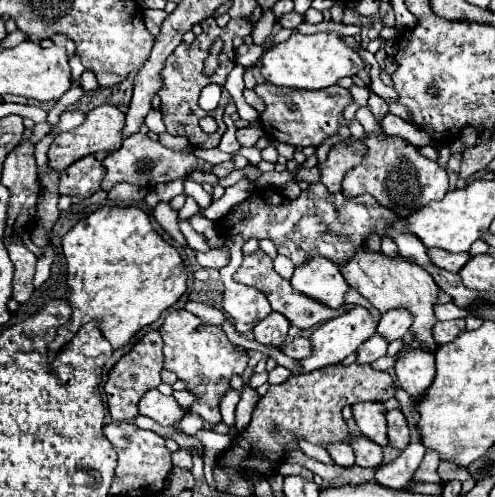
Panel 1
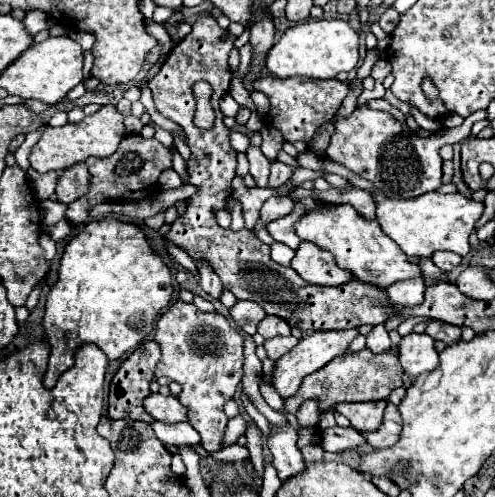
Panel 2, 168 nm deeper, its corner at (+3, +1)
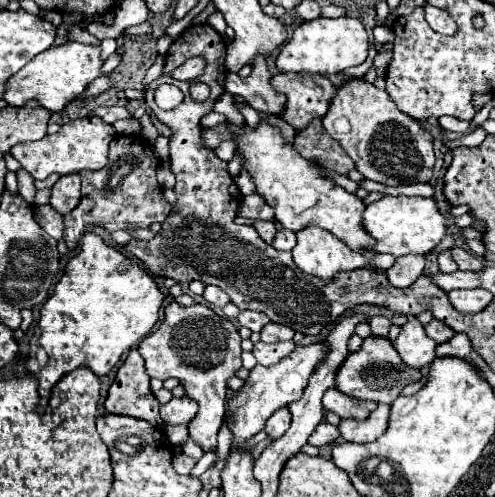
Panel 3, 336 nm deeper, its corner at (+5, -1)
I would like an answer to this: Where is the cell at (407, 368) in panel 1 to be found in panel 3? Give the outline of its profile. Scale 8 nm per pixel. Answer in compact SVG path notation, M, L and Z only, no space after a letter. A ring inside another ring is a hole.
M408 318L408 322L402 326L396 342L394 342L400 358L410 368L426 368L434 358L436 342L426 336L424 326L416 318Z

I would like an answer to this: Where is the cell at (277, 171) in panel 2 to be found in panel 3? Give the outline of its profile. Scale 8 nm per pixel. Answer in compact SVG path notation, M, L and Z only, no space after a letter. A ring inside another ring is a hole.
M258 192L242 198L242 204L240 204L240 212L238 212L238 214L244 216L244 218L252 218L252 220L254 220L254 218L274 220L274 210L272 210L272 206L268 206Z

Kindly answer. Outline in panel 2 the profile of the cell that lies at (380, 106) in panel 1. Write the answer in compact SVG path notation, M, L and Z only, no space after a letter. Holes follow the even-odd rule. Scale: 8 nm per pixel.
M366 104L356 106L356 110L340 118L334 126L334 134L330 136L330 144L326 154L330 160L346 166L354 174L374 182L386 196L398 198L416 198L430 190L438 190L442 186L442 158L438 154L440 146L462 142L470 136L470 128L476 122L474 114L464 120L460 128L450 128L438 136L418 136L412 130L404 128L390 112L372 110Z

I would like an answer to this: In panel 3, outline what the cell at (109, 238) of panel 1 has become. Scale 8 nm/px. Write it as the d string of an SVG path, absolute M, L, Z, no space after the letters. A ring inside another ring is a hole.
M86 232L82 236L80 252L68 260L64 276L56 284L54 294L44 302L40 310L40 320L34 328L34 338L30 340L30 360L26 368L40 382L38 384L40 406L42 408L48 406L52 386L64 374L76 370L78 366L88 366L98 376L108 374L118 364L122 354L130 352L134 346L140 344L142 338L146 338L154 330L160 318L162 302L164 302L164 294L160 292L150 272L146 272L138 262L124 256L120 250L108 246L102 240L102 236L98 236L96 232Z

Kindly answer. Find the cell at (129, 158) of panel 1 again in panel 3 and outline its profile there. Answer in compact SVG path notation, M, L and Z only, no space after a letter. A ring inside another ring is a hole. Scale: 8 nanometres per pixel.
M116 136L110 144L108 164L102 170L82 170L82 200L64 216L64 240L68 248L76 248L76 240L92 226L102 226L108 232L150 228L154 222L164 222L172 206L166 202L162 188L156 182L158 158L150 146L130 136Z

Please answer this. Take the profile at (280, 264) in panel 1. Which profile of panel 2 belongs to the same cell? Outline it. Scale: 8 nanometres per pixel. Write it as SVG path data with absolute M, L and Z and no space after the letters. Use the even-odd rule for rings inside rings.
M274 242L274 244L272 244L272 260L274 260L274 262L288 266L292 258L294 258L294 250L292 250L292 248L288 248L288 246L282 244L282 242Z

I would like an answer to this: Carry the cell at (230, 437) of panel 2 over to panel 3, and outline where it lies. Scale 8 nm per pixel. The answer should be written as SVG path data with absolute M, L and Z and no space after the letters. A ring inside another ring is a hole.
M204 452L204 456L202 456L202 460L194 466L194 470L192 470L192 476L200 476L202 472L206 472L214 462L216 462L216 458L218 458L218 454L216 452Z

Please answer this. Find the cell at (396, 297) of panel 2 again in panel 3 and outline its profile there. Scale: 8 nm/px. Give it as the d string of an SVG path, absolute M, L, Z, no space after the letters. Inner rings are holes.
M408 254L398 258L398 262L390 270L386 270L386 276L392 286L408 288L412 286L412 282L416 282L416 278L422 276L422 270L424 270L424 256Z

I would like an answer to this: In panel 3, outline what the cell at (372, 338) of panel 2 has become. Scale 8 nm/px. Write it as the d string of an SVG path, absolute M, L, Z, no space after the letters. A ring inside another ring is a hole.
M376 316L370 320L370 328L372 328L372 336L376 338L388 338L388 330L390 330L390 320L384 316Z

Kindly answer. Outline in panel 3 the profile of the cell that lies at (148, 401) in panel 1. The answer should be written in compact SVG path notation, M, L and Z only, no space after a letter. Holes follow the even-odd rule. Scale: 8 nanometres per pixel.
M188 396L172 398L160 408L160 416L166 424L188 424L196 416L196 412L198 412L198 404Z

